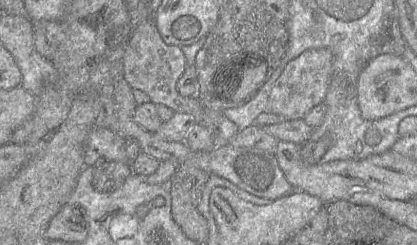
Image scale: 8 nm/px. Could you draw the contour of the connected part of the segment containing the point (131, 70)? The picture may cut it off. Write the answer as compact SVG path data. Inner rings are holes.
M153 19L135 25L123 57L124 76L133 89L145 92L154 104L165 105L173 111L191 114L214 133L217 145L228 144L240 131L236 123L225 117L223 112L206 110L195 97L184 97L177 90L177 82L187 67L185 55L180 46L168 45L158 32Z

